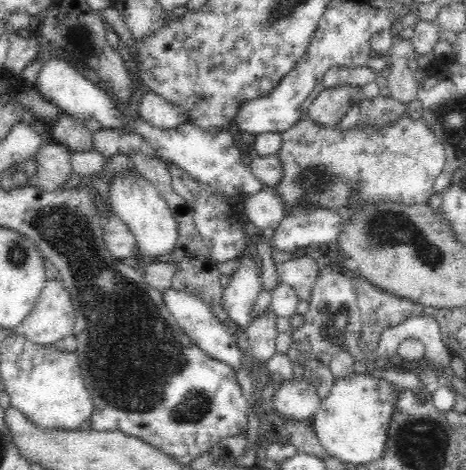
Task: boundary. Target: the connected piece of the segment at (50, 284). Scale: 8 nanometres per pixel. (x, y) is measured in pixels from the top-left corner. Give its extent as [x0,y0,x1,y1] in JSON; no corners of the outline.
[17,279,76,346]

